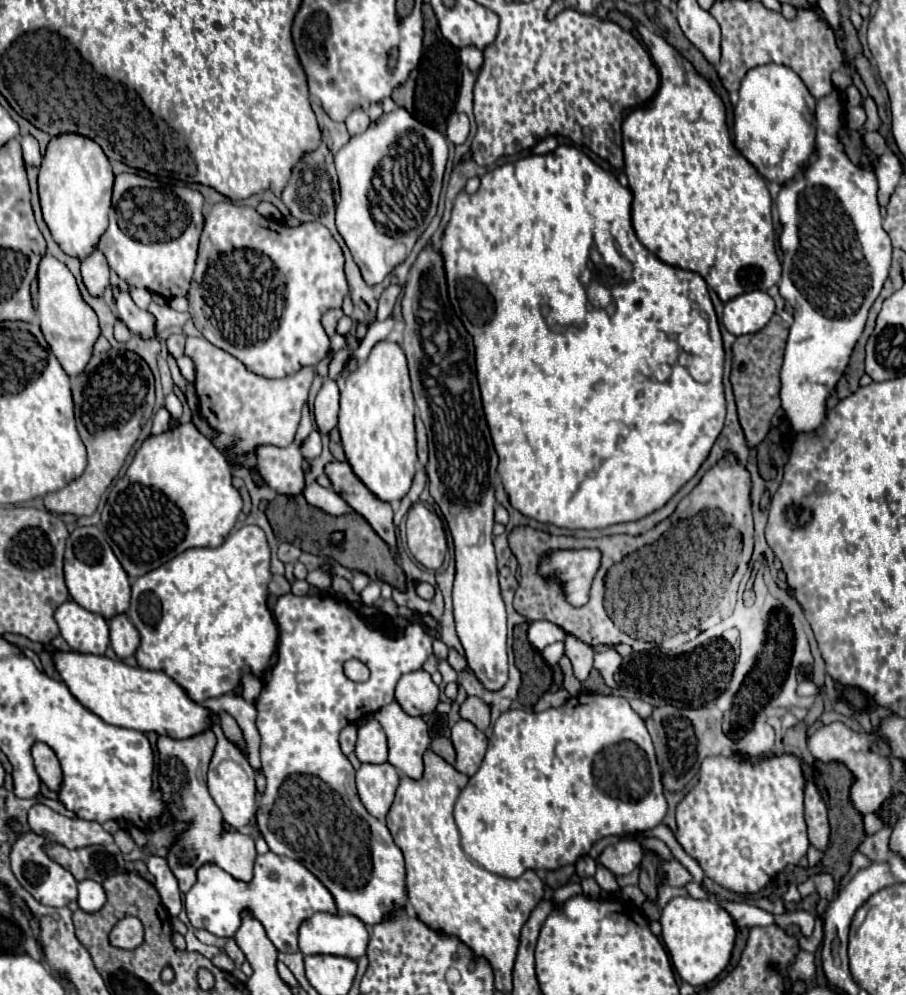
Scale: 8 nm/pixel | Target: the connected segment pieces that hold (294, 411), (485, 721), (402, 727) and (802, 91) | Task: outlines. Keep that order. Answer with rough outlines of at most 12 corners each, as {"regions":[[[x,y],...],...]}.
{"regions":[[[188,337],[216,447],[286,447],[314,379],[264,379]],[[466,697],[460,717],[480,731],[490,725],[490,707],[478,697]],[[394,701],[374,713],[388,735],[388,763],[422,779],[430,747],[422,717]],[[786,65],[750,69],[736,149],[774,183],[816,151],[816,99]]]}

